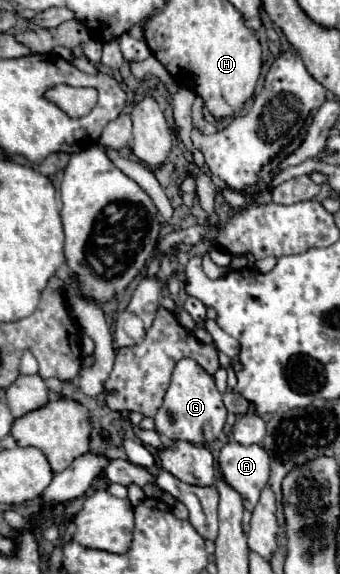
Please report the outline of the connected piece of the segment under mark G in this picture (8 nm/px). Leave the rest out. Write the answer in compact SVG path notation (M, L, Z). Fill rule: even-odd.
M182 358L172 374L164 402L154 416L156 430L168 440L188 440L192 444L210 444L218 438L226 422L223 395L214 386L214 378L192 358Z

